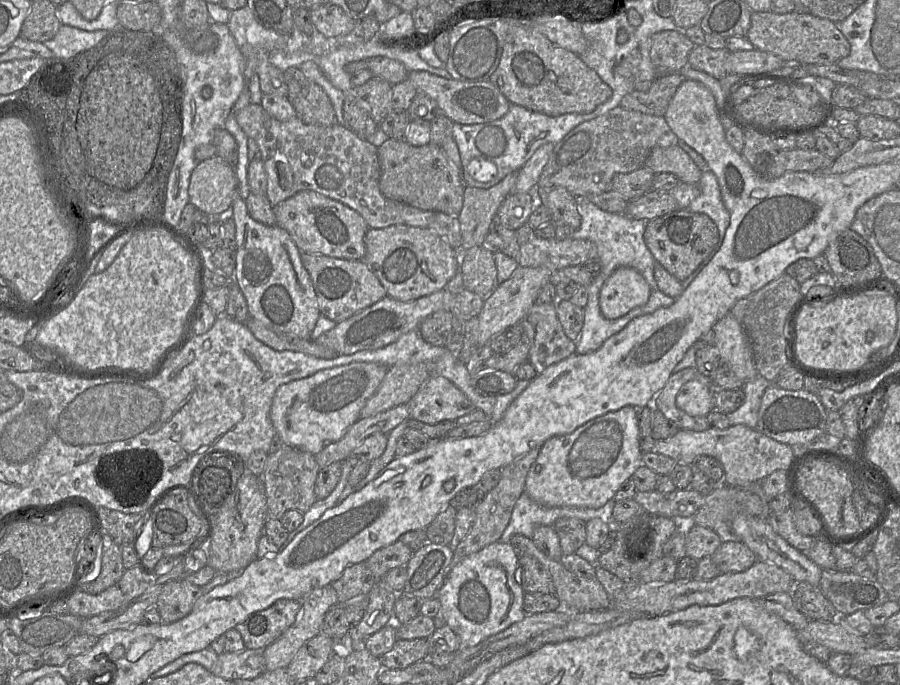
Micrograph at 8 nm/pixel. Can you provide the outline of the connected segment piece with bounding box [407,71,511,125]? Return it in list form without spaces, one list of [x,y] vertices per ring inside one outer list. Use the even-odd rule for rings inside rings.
[[[421,71],[409,72],[407,80],[413,84],[417,93],[424,93],[434,100],[439,112],[454,123],[472,125],[495,121],[502,118],[511,106],[506,97],[489,81],[462,82]]]

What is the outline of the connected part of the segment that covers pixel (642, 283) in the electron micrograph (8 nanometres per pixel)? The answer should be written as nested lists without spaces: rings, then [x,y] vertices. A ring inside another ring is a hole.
[[[619,267],[600,290],[600,311],[608,320],[618,319],[632,309],[645,305],[651,292],[650,285],[637,270]]]

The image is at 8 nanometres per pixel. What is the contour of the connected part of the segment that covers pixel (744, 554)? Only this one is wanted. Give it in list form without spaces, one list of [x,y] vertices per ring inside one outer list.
[[[742,541],[723,542],[710,557],[720,574],[746,571],[759,560]]]

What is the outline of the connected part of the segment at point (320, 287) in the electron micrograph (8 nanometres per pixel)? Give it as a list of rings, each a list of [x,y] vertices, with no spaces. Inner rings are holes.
[[[301,253],[318,301],[320,314],[338,323],[387,296],[379,279],[362,260],[345,260],[325,255]]]

